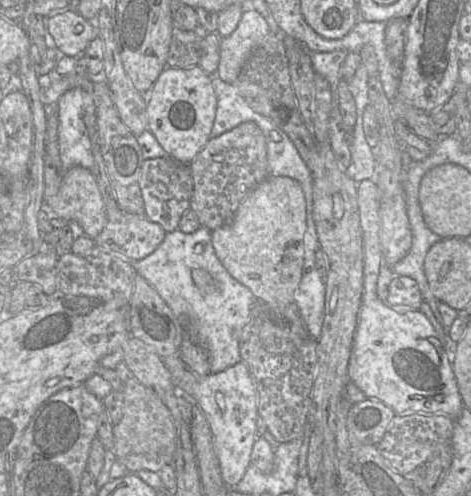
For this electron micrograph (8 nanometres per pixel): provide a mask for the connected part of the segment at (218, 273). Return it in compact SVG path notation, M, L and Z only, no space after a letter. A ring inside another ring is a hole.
M200 227L196 232L192 234L185 234L180 230L175 230L173 232L166 233L164 241L161 243L161 245L149 256L142 260L138 261L131 261L131 265L136 270L136 272L141 275L158 293L158 295L161 297L161 299L168 305L168 307L173 312L174 316L178 320L179 324L182 327L183 330L183 339L184 339L184 332L187 334L188 340L195 346L199 346L202 348L205 352L207 352L207 359L209 362L209 368L211 373L219 373L222 372L229 367L232 367L233 365L237 364L241 361L240 356L240 349L239 349L239 342L240 337L242 334L242 331L244 327L249 323L251 320L251 308L252 305L255 303L255 296L253 293L244 285L242 285L240 282L235 280L225 269L225 267L221 264L218 257L216 256L216 253L214 251L213 245L212 245L212 236L209 229L205 227ZM201 245L203 247L203 251L199 254L195 253L195 246ZM194 269L204 269L206 270L213 278L214 281L214 290L210 294L202 294L199 289L195 286L193 279L192 279L192 270Z

